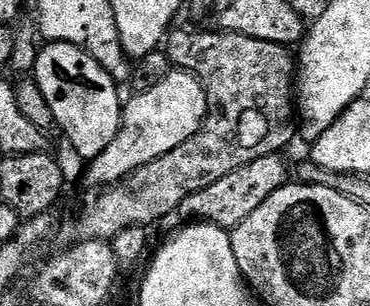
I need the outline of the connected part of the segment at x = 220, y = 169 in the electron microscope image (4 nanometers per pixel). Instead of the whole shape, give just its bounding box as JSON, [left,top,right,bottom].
[80,29,298,241]

